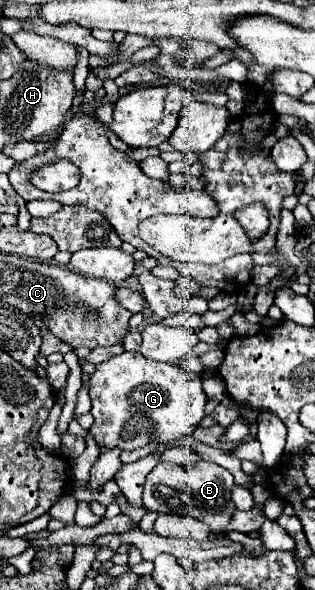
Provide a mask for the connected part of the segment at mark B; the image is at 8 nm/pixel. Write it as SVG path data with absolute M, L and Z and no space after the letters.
M199 461L195 469L177 467L173 463L159 463L145 479L143 505L155 513L177 513L205 521L213 537L225 537L227 525L233 517L235 503L231 501L233 475L217 463Z

